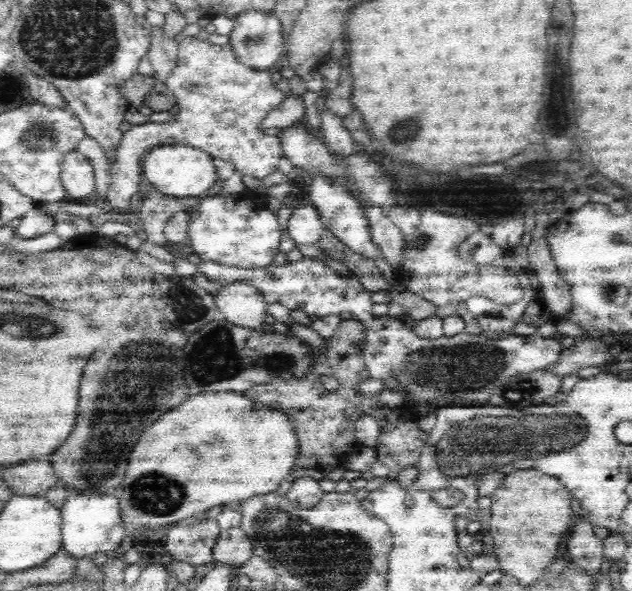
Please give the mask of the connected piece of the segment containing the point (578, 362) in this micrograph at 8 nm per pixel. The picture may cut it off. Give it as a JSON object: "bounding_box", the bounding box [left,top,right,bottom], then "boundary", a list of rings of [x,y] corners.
{"bounding_box":[547,337,615,379],"boundary":[[[587,337],[587,339],[577,341],[571,348],[563,349],[554,365],[550,364],[547,369],[562,379],[563,376],[577,374],[581,368],[601,366],[612,362],[615,349],[605,344],[599,337]]]}

